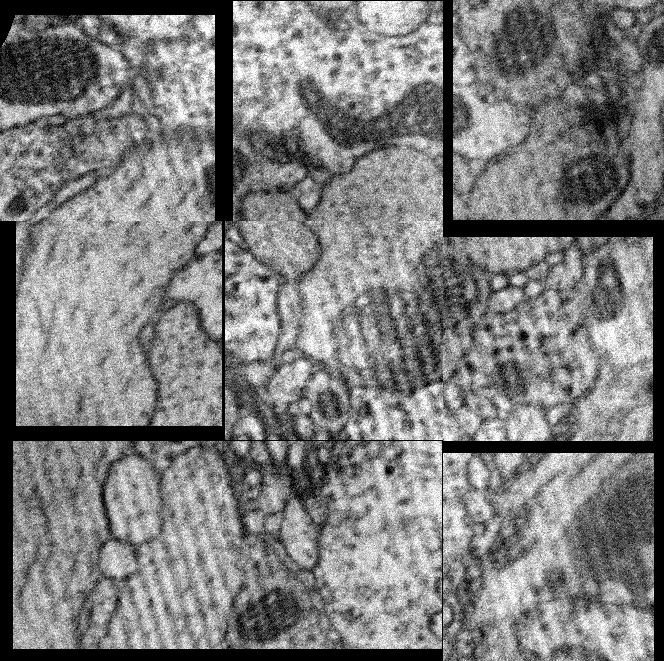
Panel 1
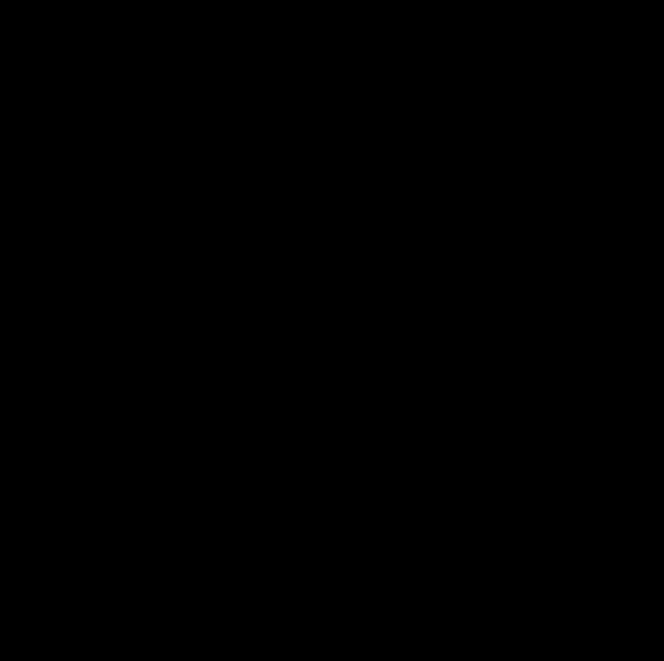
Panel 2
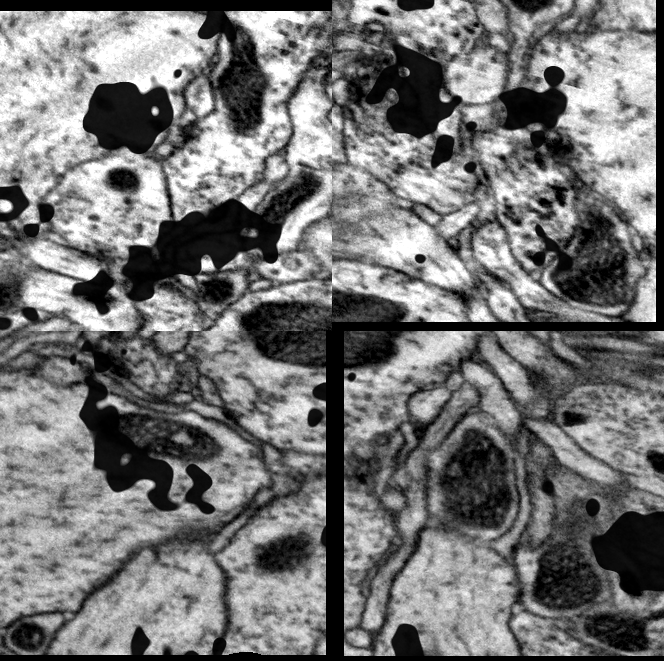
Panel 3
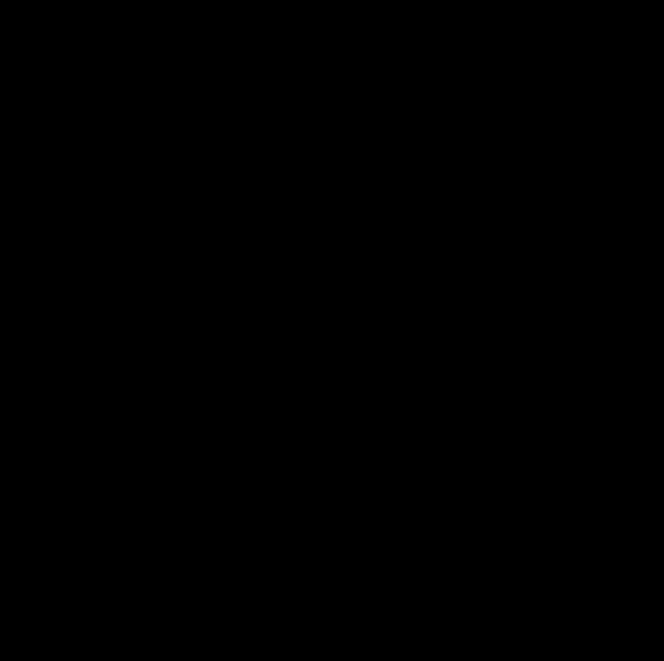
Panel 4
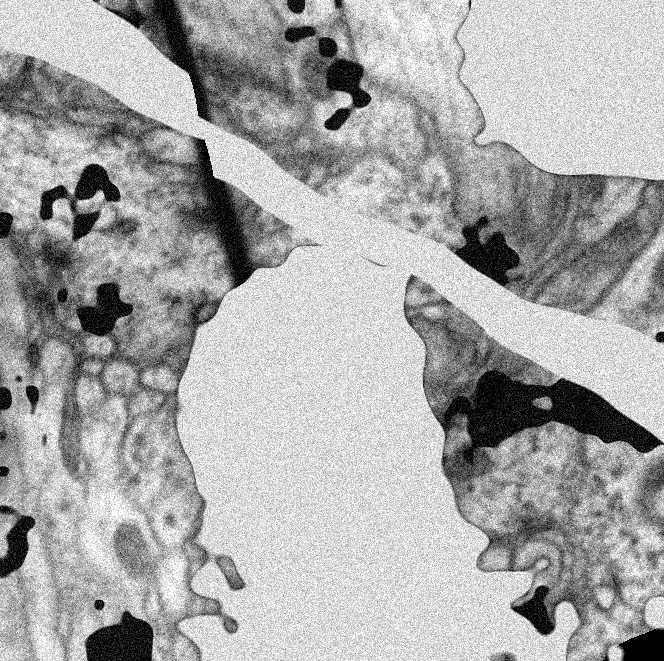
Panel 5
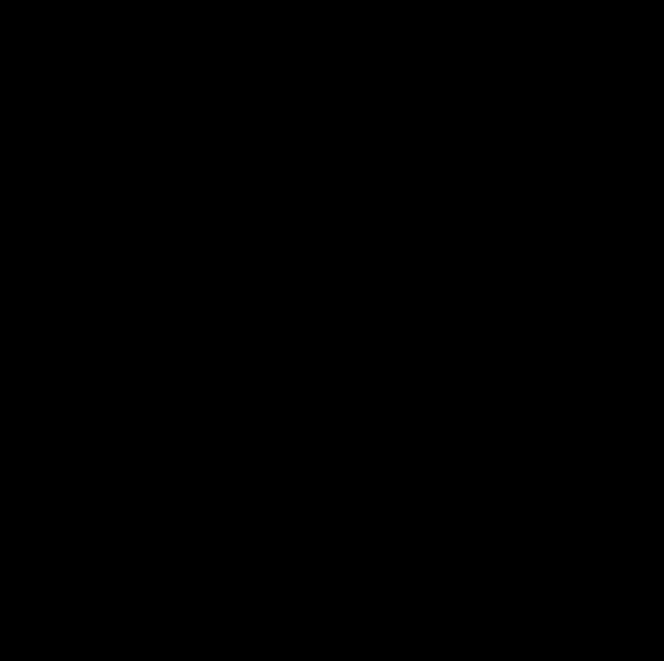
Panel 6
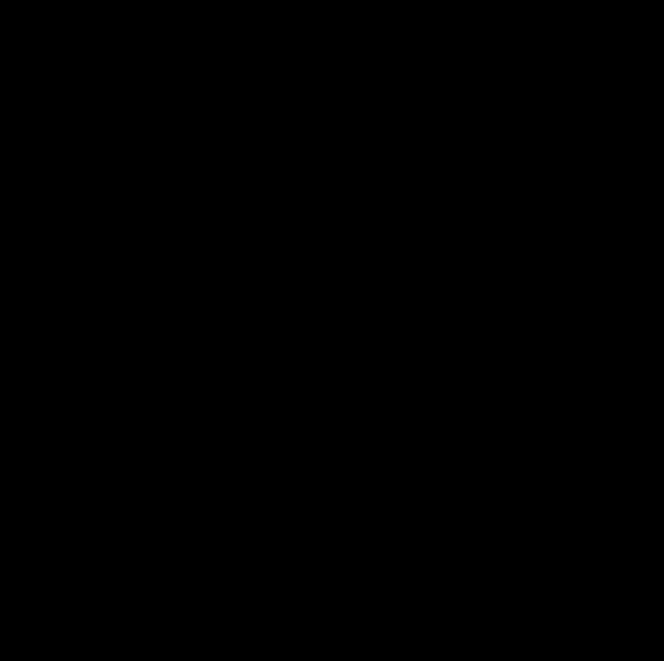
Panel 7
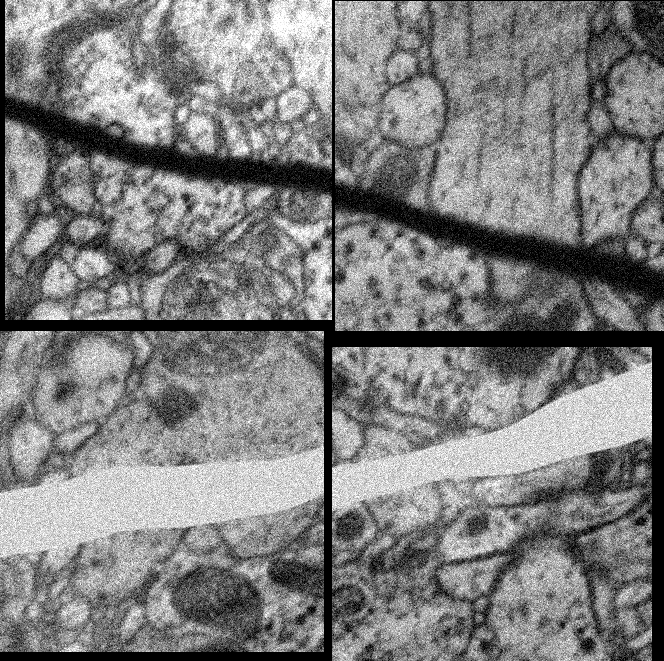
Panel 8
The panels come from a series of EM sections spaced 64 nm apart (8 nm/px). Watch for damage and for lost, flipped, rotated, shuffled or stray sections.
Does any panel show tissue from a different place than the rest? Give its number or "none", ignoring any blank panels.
3

